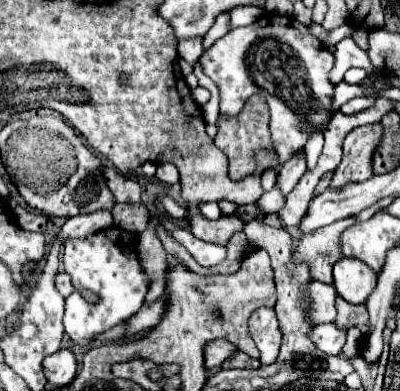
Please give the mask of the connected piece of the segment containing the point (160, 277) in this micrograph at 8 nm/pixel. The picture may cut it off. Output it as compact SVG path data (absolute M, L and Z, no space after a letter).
M145 228L141 234L139 234L139 246L137 246L137 252L139 252L139 258L143 260L143 266L145 266L145 272L151 280L149 284L149 292L147 292L147 300L145 302L151 302L151 300L157 300L165 286L167 286L167 268L169 268L169 256L161 244L161 240L157 238L155 230L153 228Z

